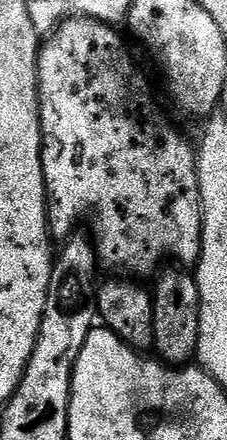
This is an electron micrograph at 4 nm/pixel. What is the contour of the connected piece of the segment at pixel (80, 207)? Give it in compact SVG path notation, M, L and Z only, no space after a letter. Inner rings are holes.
M75 16L64 20L57 30L45 37L38 54L38 105L42 123L42 169L46 183L46 214L51 233L55 237L62 236L61 238L69 237L77 229L74 227L85 216L91 216L94 219L92 243L103 269L111 268L114 271L111 273L125 274L130 278L150 275L153 277L163 267L162 260L177 262L182 266L194 266L198 263L198 257L202 255L202 199L198 185L198 157L195 145L193 143L190 145L166 121L166 116L158 109L145 78L138 73L138 68L134 65L121 34L108 25L106 20L91 20L89 16Z

